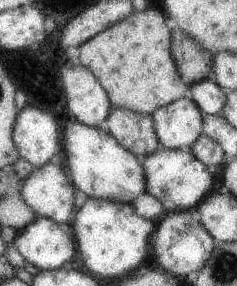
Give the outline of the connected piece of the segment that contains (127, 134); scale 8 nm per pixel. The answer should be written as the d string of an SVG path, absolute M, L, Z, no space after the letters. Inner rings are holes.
M112 107L106 121L99 127L140 158L154 153L160 145L154 131L153 117L124 107Z

